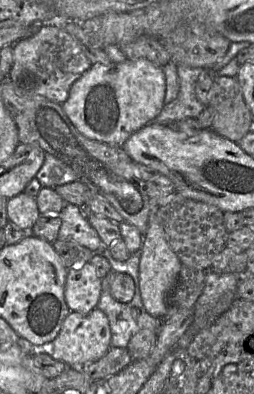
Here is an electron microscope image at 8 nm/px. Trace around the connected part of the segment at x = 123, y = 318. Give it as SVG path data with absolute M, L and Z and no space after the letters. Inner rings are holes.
M110 271L102 279L102 289L97 307L103 311L109 321L111 329L111 346L127 348L133 335L142 329L149 329L158 332L162 325L160 318L150 315L142 302L140 286L135 290L133 299L129 303L117 301L110 293L110 283L114 271ZM137 308L140 313L133 317L131 310Z

